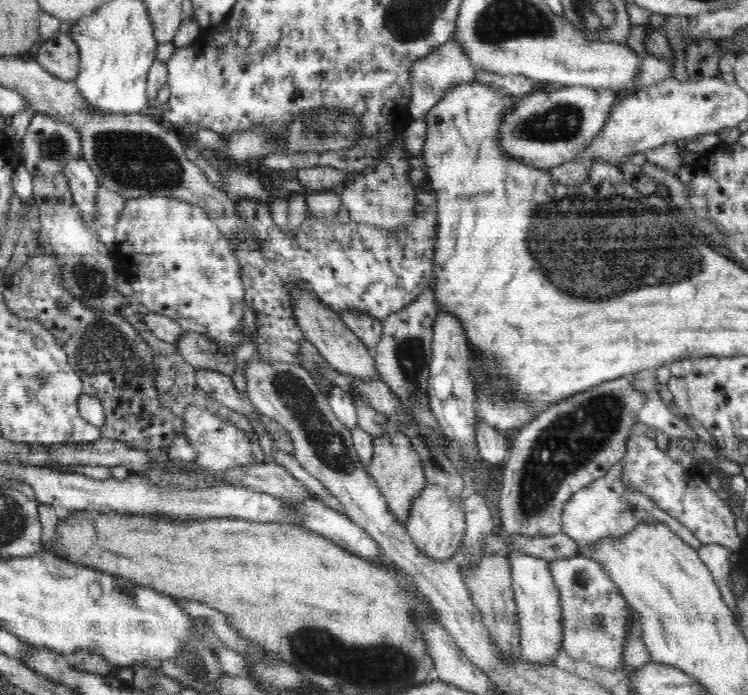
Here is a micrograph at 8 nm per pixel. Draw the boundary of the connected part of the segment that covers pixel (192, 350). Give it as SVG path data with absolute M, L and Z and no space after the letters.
M185 331L176 342L182 357L193 367L234 376L237 363L232 345L216 341L205 334Z

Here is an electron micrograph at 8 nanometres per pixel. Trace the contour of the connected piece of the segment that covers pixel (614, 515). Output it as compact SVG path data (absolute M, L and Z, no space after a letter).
M623 458L614 464L604 477L595 480L589 487L574 492L572 499L562 509L561 532L573 538L582 548L596 544L600 538L618 538L632 532L638 524L659 522L667 524L686 544L698 549L703 544L681 522L660 509L649 496L625 489L621 481Z

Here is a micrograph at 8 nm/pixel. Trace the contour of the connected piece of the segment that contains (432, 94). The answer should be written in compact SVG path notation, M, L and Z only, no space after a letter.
M453 39L437 46L436 50L433 50L430 54L417 58L409 68L411 86L410 114L416 120L424 120L431 108L434 108L440 102L444 92L452 90L454 86L472 82L472 80L475 80L475 72L476 69L464 54L462 47Z

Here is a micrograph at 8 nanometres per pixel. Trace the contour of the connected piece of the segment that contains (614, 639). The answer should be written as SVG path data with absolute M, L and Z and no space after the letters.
M580 553L570 558L549 562L550 573L562 605L563 648L575 661L586 661L615 673L624 668L624 646L632 628L632 607L628 606L620 589L600 561Z

